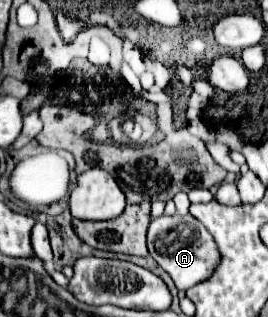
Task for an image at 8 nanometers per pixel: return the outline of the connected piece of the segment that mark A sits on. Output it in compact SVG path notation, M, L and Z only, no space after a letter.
M164 214L160 218L154 218L148 228L148 252L158 262L158 266L162 266L170 274L178 290L188 290L192 284L206 280L220 260L212 236L208 236L206 228L190 214L186 216Z

